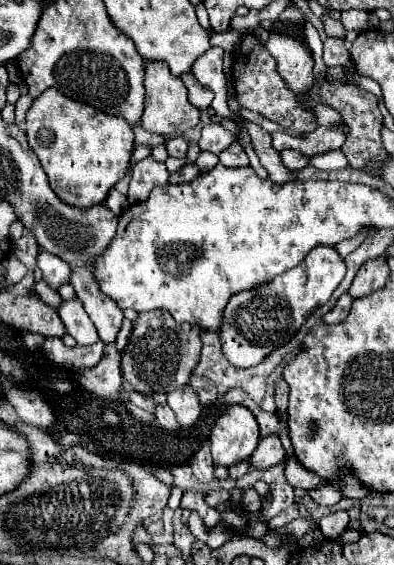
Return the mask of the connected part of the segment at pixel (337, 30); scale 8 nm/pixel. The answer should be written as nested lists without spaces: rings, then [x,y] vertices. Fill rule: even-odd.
[[[327,16],[327,20],[325,20],[323,24],[325,24],[325,32],[327,32],[327,36],[337,36],[337,38],[345,38],[347,30],[343,28],[341,20],[333,20],[331,16]]]

